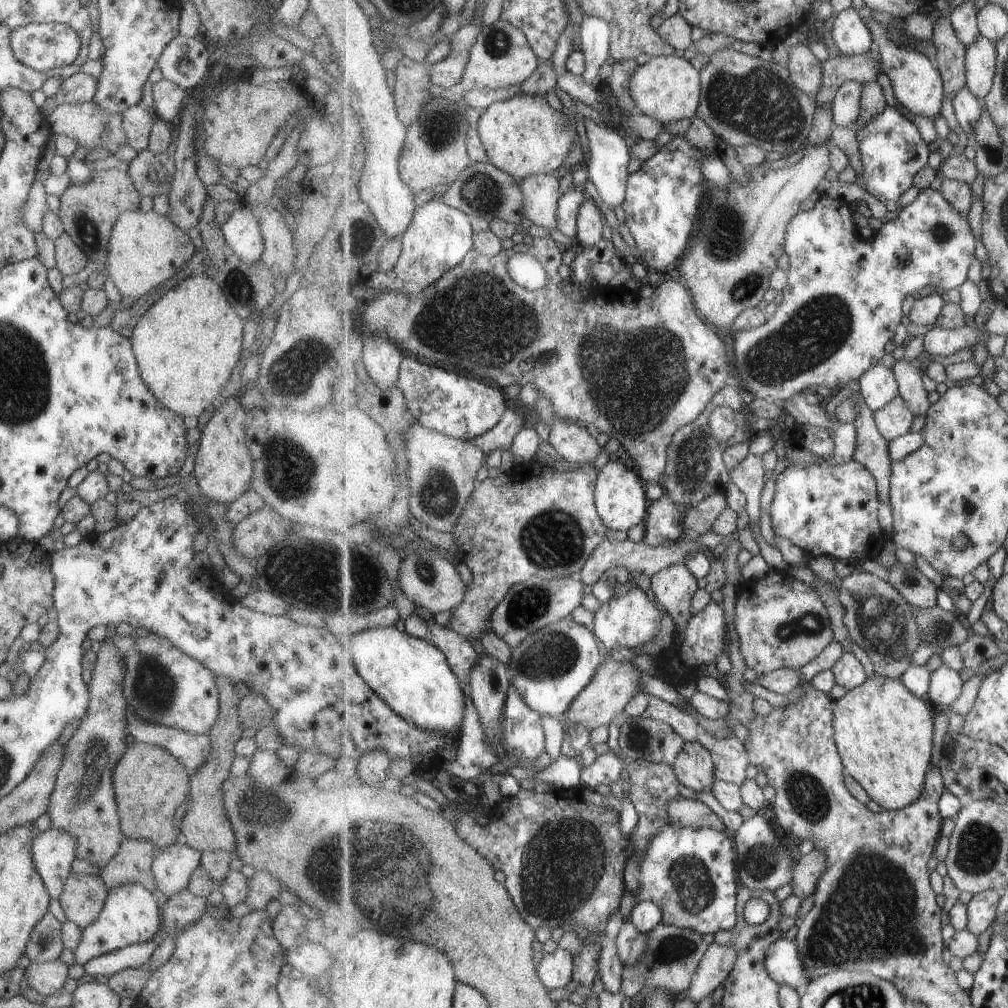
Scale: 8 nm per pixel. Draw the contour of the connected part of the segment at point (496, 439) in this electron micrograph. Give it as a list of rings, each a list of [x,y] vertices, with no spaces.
[[[508,408],[504,412],[504,417],[501,418],[501,422],[494,426],[489,432],[474,438],[473,444],[481,450],[485,450],[487,455],[495,450],[511,450],[515,437],[519,432],[525,428],[526,413],[531,413],[524,410],[525,412],[517,413],[515,410]]]

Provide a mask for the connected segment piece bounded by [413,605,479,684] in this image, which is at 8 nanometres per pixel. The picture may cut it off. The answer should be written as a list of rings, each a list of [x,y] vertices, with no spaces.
[[[414,606],[413,611],[427,621],[430,635],[435,646],[438,646],[448,658],[449,664],[463,684],[471,680],[471,668],[479,660],[479,653],[467,638],[450,627],[435,623],[435,614],[421,606]]]

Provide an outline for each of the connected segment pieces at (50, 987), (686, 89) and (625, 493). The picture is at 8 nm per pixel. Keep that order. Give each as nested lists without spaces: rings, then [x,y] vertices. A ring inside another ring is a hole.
[[[59,959],[47,962],[29,962],[27,968],[23,970],[23,980],[27,988],[33,988],[41,996],[49,996],[55,990],[62,988],[65,978],[67,978],[67,964]]]
[[[675,56],[651,57],[644,65],[638,66],[629,80],[631,96],[635,98],[637,111],[663,122],[675,122],[693,118],[700,109],[703,83],[700,70],[690,60]]]
[[[611,458],[609,464],[598,475],[596,486],[596,506],[608,528],[613,530],[631,530],[647,519],[647,492],[643,480],[631,472],[631,469]]]

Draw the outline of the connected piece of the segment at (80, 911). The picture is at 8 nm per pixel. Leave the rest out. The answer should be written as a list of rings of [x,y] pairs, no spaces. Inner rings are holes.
[[[71,873],[64,882],[58,902],[66,920],[83,929],[97,920],[106,896],[107,888],[99,875]]]

